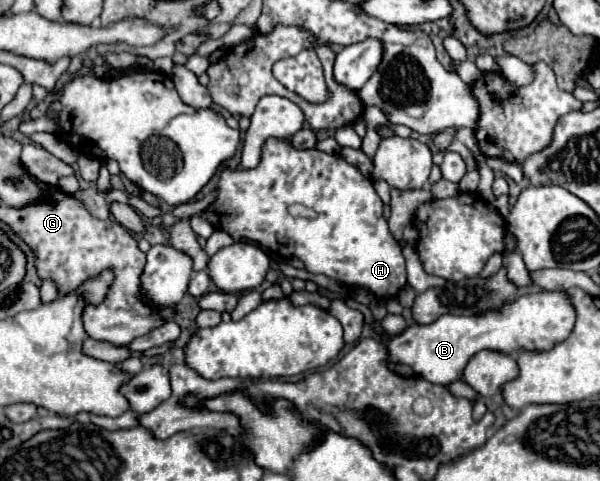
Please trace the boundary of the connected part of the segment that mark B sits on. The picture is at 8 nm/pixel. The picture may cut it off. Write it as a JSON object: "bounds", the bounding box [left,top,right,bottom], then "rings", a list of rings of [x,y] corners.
{"bounds":[386,292,574,384],"rings":[[[538,292],[538,294],[530,294],[530,296],[520,296],[516,302],[506,304],[502,310],[498,312],[488,312],[482,316],[452,316],[452,314],[444,314],[440,316],[436,322],[432,324],[412,324],[408,326],[402,334],[398,336],[390,336],[390,340],[386,342],[386,350],[388,350],[388,362],[392,364],[406,364],[412,366],[414,372],[418,376],[422,376],[424,380],[432,382],[432,384],[450,384],[454,380],[460,380],[462,376],[462,368],[466,366],[466,362],[480,350],[490,348],[490,350],[500,350],[504,354],[512,354],[520,348],[524,350],[548,350],[554,344],[566,340],[574,328],[574,308],[568,302],[564,292]]]}

